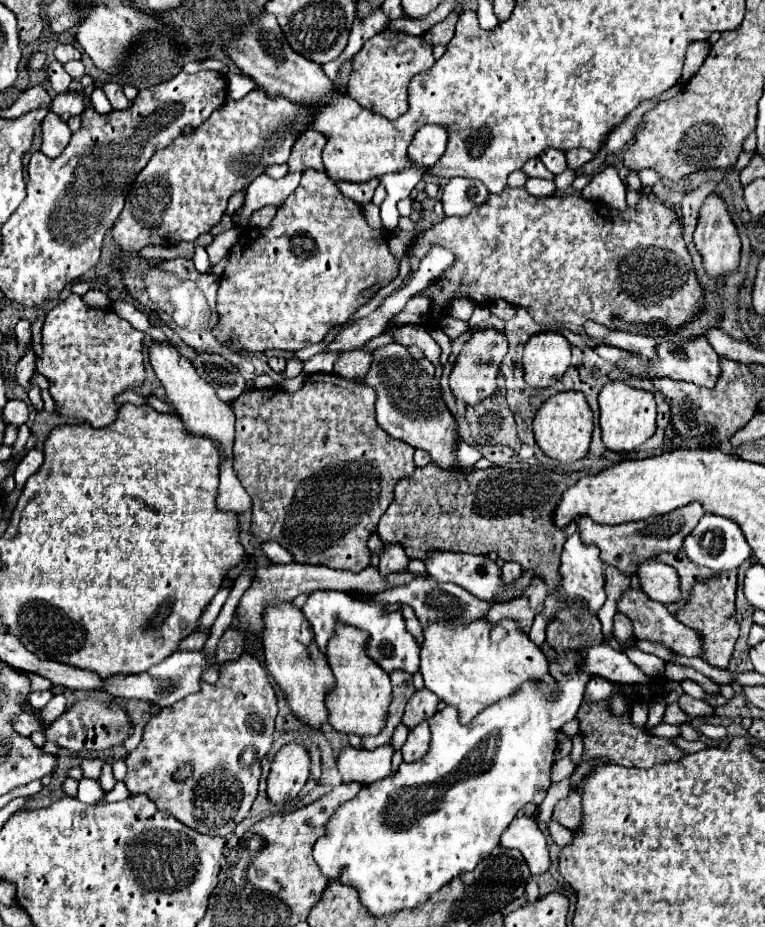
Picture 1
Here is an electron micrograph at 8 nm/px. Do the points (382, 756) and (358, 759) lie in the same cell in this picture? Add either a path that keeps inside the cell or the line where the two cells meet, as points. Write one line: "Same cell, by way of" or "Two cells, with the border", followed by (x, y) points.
Same cell, by way of (370, 758)

